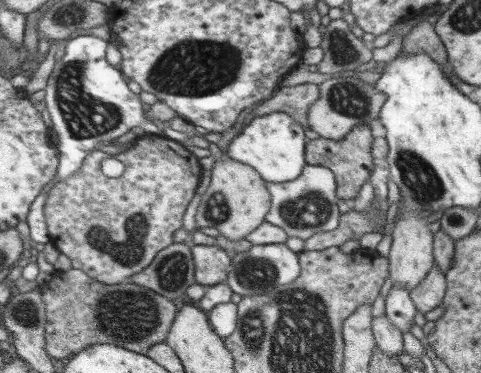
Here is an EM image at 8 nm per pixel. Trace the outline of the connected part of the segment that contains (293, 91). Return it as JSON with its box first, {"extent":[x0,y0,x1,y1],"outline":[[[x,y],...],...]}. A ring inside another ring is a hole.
{"extent":[248,83,318,130],"outline":[[[303,83],[289,87],[280,87],[276,95],[264,99],[261,105],[248,113],[248,118],[254,118],[271,112],[282,111],[289,114],[303,130],[307,126],[307,108],[318,98],[318,85]]]}

